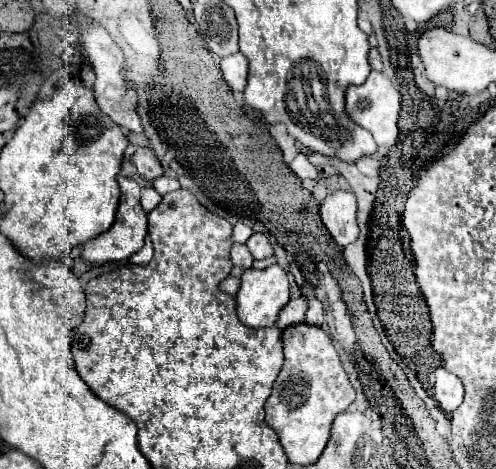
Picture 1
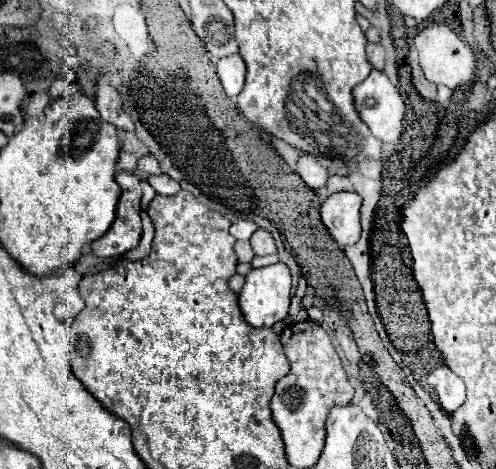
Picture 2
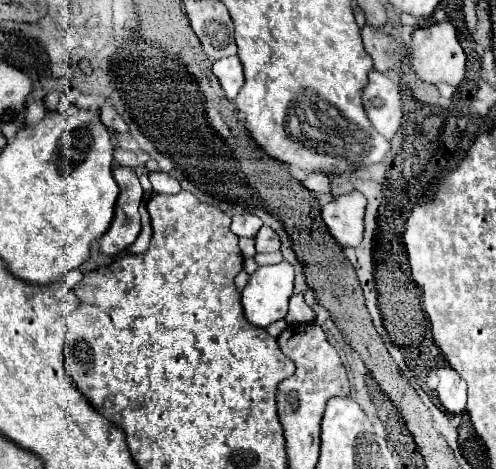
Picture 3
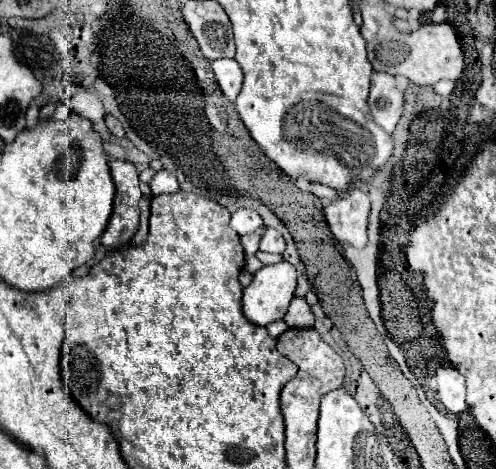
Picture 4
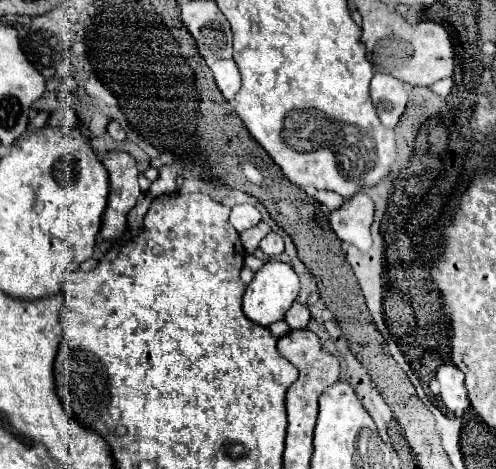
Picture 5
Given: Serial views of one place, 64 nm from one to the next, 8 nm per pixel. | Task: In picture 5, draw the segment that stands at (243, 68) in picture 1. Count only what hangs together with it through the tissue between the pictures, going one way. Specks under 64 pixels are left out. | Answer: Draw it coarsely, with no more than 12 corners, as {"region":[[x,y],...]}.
{"region":[[232,60],[210,66],[218,90],[232,100],[240,72]]}

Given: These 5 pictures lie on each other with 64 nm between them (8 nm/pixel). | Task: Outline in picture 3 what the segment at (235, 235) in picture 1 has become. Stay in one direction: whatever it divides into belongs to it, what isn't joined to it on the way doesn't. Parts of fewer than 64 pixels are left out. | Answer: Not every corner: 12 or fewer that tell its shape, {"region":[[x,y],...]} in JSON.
{"region":[[254,214],[232,216],[230,230],[250,238],[262,226]]}

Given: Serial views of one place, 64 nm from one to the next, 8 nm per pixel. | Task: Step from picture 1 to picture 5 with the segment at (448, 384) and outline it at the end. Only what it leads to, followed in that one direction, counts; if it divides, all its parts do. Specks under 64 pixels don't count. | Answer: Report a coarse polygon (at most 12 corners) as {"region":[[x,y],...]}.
{"region":[[454,364],[436,370],[440,398],[456,416],[470,406],[464,374]]}

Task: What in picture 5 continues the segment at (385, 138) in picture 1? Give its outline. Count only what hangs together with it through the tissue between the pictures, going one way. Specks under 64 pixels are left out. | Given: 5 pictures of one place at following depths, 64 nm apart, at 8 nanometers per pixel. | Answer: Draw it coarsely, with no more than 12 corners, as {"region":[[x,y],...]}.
{"region":[[374,74],[370,96],[386,128],[404,112],[406,86]]}

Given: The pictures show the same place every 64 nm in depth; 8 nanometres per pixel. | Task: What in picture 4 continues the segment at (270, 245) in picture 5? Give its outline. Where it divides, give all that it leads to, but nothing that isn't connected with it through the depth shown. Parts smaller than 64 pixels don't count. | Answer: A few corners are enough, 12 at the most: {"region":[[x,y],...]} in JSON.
{"region":[[268,228],[260,240],[262,252],[284,254],[284,238]]}

